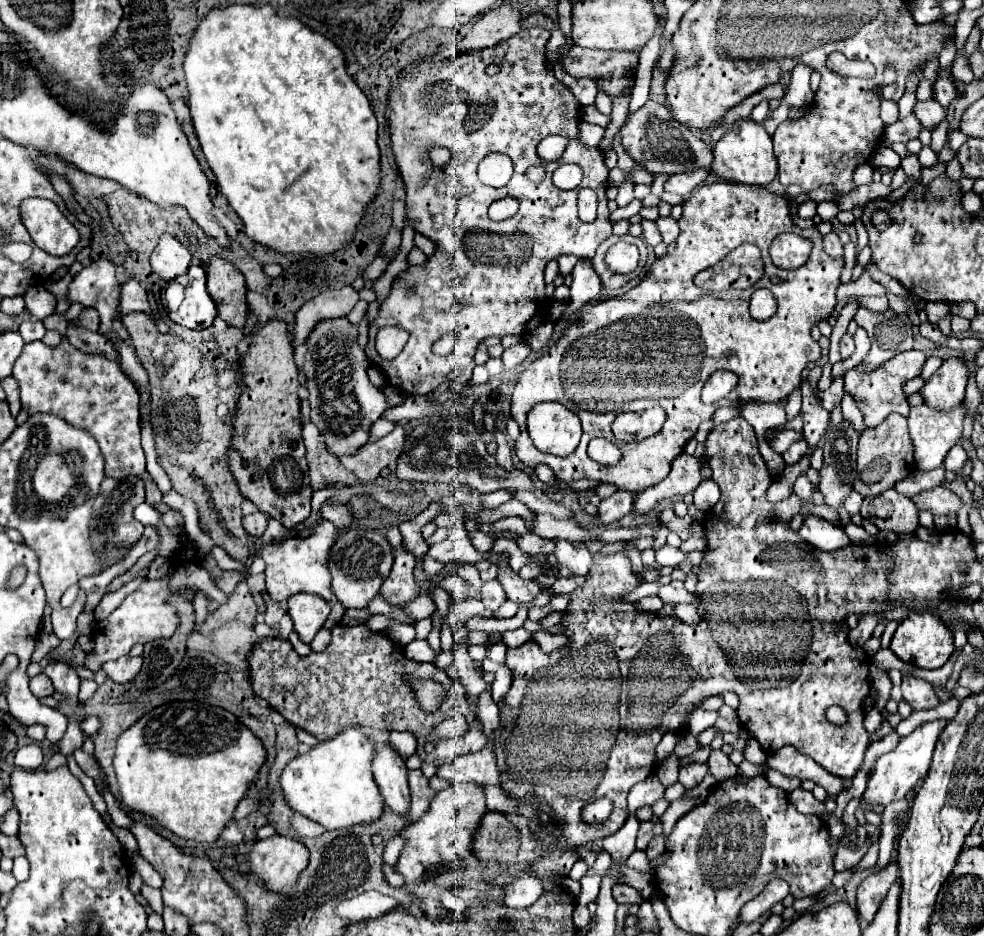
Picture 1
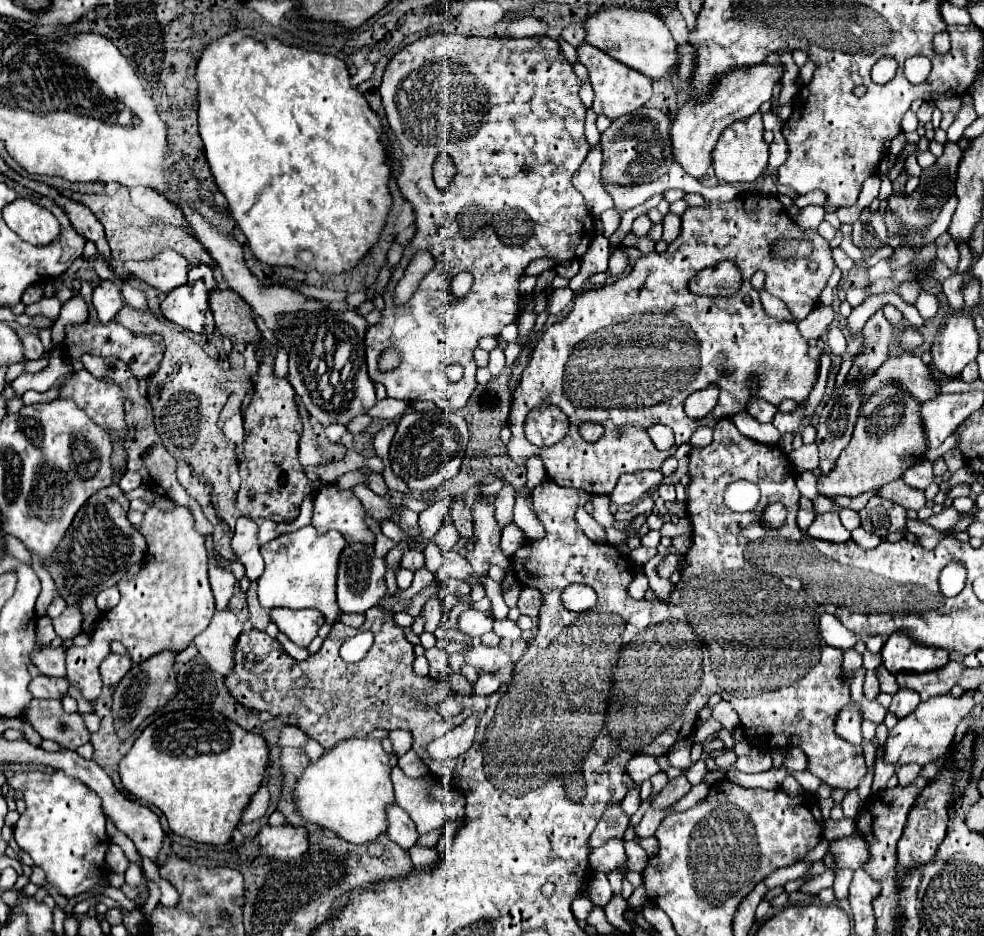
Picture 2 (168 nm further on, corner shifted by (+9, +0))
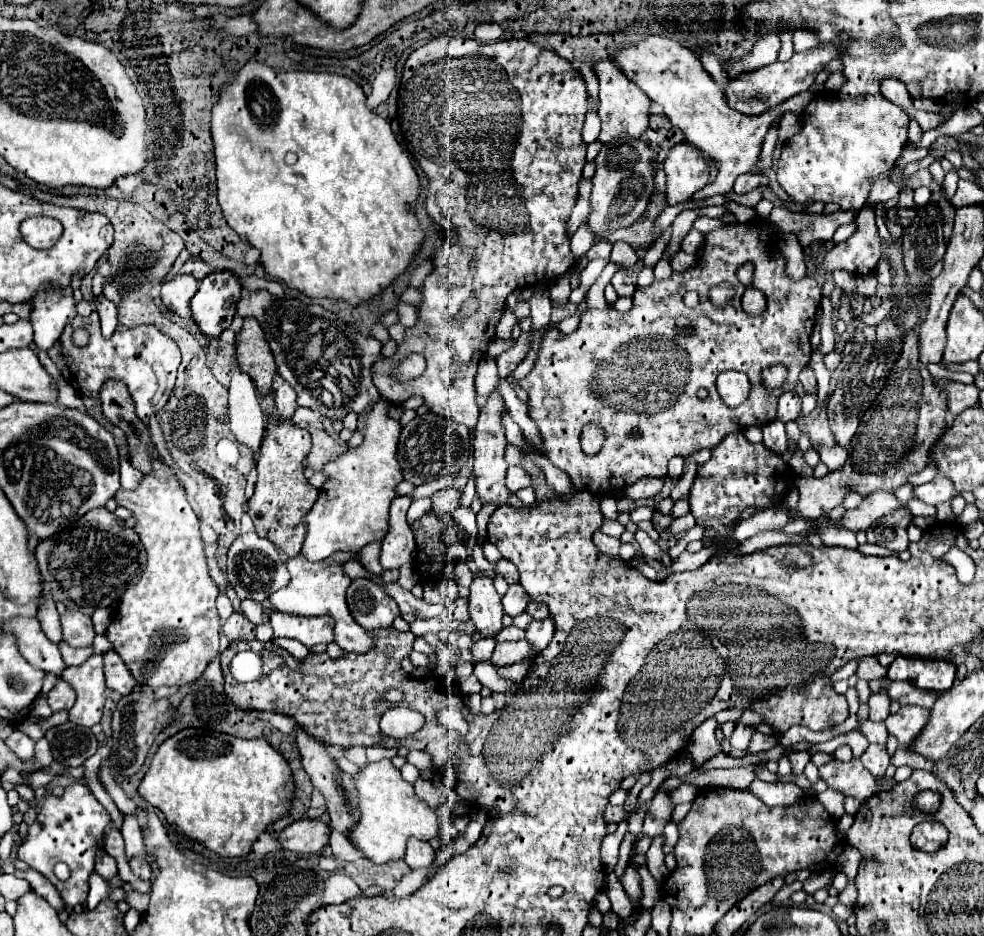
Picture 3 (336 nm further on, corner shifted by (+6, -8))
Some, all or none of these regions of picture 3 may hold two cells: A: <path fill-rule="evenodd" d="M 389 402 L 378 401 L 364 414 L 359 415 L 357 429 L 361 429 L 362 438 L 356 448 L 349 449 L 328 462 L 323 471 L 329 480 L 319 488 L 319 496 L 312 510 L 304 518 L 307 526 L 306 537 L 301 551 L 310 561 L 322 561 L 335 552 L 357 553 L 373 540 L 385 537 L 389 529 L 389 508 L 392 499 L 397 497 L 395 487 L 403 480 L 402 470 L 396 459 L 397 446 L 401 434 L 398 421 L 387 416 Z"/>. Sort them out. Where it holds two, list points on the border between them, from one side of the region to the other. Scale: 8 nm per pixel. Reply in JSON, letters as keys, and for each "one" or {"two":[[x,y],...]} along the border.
{"A":"one"}

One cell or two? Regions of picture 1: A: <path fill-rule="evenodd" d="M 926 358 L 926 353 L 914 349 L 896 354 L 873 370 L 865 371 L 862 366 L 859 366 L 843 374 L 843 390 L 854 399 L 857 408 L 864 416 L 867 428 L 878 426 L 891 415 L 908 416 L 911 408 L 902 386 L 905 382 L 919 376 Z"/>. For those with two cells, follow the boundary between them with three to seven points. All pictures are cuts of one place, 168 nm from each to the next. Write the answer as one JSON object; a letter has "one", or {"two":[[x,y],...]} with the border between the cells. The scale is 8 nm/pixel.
{"A":"one"}

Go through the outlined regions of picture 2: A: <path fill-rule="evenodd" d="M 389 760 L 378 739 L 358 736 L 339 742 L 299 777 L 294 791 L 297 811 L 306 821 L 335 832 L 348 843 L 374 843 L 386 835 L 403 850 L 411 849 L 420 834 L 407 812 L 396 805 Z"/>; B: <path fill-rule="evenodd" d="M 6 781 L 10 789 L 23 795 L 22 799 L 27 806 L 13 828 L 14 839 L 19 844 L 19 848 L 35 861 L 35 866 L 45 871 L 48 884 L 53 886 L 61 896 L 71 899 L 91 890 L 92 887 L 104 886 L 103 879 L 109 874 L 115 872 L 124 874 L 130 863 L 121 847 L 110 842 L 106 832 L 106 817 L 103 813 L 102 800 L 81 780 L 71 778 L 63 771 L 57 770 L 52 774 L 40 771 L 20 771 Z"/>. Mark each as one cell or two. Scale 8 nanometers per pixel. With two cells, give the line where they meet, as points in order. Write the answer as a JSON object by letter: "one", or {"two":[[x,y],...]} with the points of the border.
{"A":{"two":[[395,805],[393,804],[387,810],[388,825],[386,835]]},"B":{"two":[[111,843],[104,858],[104,864],[109,873]]}}

